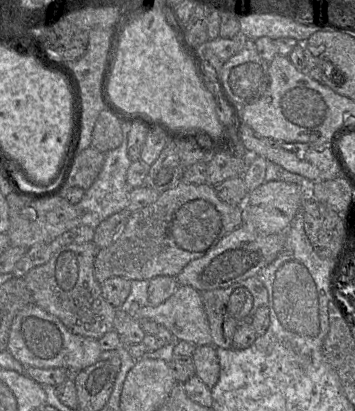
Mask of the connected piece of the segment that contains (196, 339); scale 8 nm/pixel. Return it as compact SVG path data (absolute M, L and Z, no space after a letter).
M180 285L169 299L158 306L141 307L138 303L133 303L129 309L129 314L138 321L149 319L164 326L178 341L185 341L197 347L212 345L211 330L202 295L193 287Z

